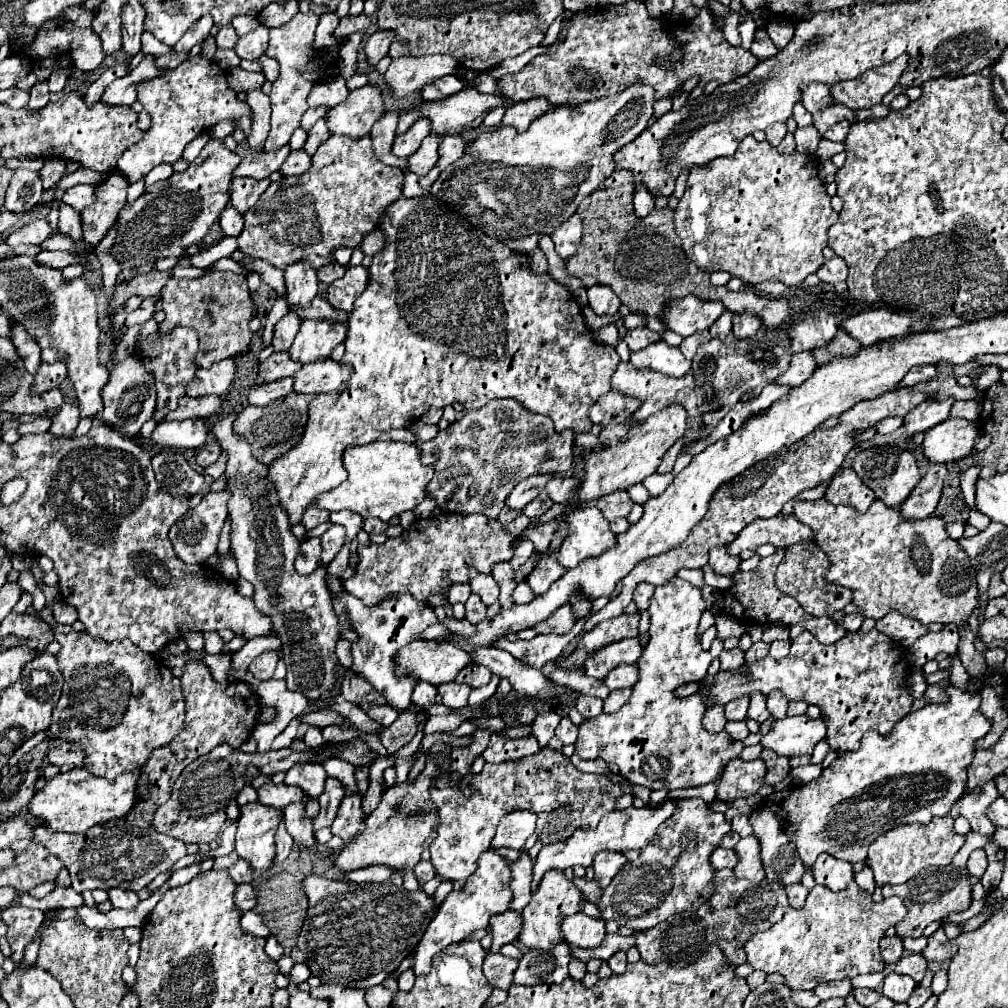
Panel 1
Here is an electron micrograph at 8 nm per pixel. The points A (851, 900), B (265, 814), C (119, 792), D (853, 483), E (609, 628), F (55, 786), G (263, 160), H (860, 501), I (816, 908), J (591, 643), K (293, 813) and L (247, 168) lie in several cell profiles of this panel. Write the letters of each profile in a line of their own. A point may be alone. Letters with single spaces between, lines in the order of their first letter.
A I
B
C F
D H
E J
G L
K

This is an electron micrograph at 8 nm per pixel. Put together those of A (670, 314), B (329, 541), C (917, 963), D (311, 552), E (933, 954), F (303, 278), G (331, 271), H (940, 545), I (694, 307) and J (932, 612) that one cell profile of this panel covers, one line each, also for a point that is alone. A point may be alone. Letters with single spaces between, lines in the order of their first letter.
A I
B
C
D
E
F
G
H J

